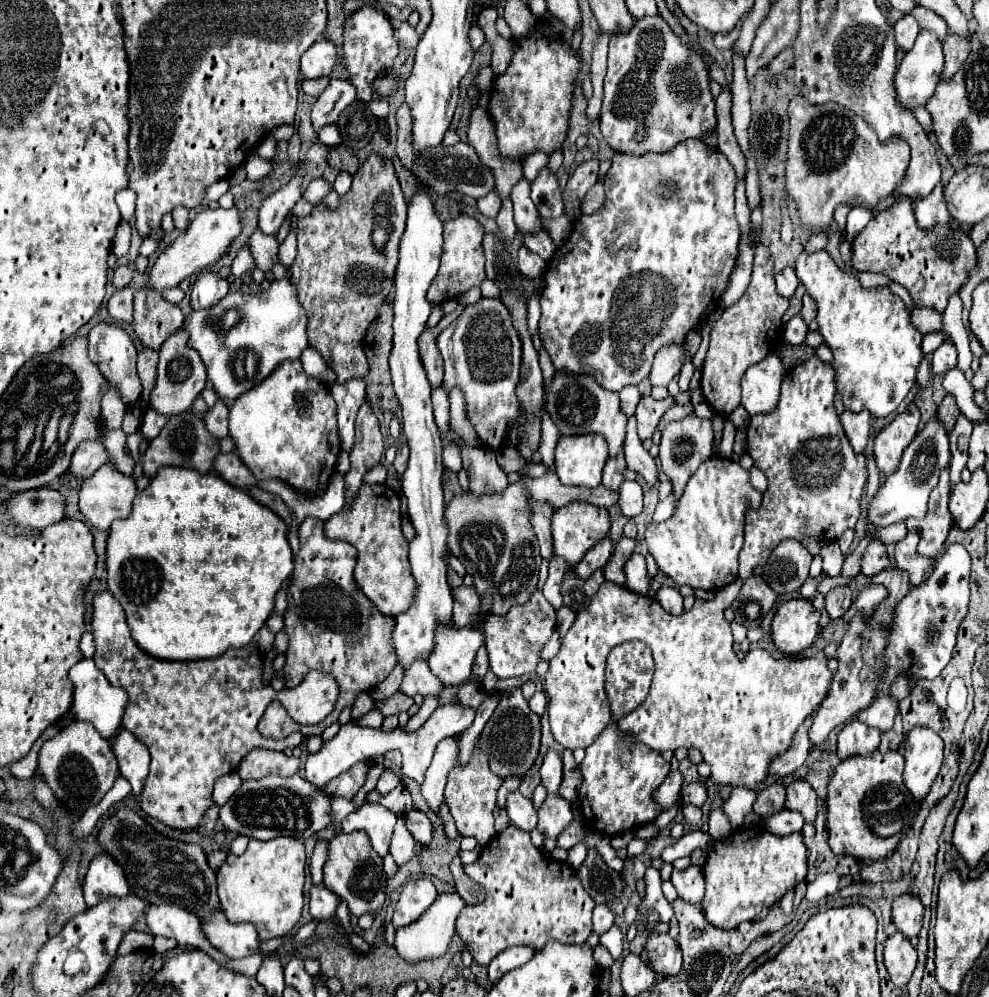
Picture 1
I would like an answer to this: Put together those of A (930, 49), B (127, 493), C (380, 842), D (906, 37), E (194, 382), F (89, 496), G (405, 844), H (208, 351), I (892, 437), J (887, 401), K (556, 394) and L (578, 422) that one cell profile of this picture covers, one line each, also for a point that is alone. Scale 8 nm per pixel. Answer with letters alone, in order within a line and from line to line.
A
B F
C
D
E
G
H
I
J
K L

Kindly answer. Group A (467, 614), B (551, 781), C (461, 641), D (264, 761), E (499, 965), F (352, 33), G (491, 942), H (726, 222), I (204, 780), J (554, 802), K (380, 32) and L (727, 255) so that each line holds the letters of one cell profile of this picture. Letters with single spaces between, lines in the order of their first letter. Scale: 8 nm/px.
A
B
C
D
E
F K
G
H L
I
J

